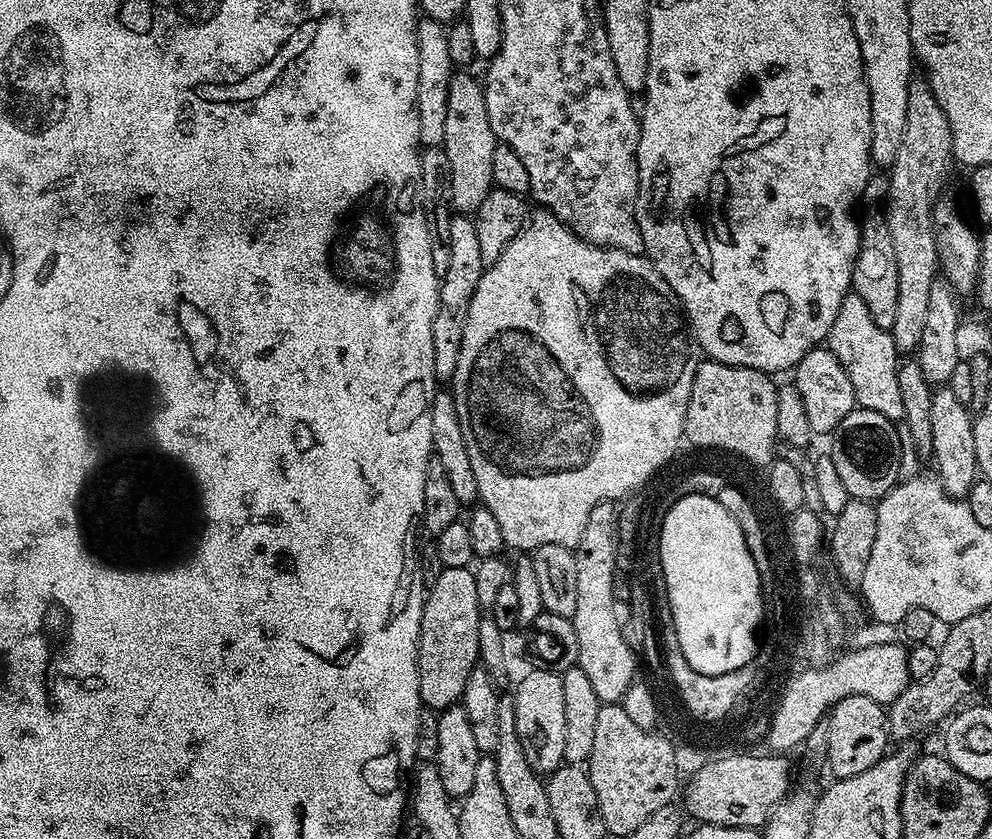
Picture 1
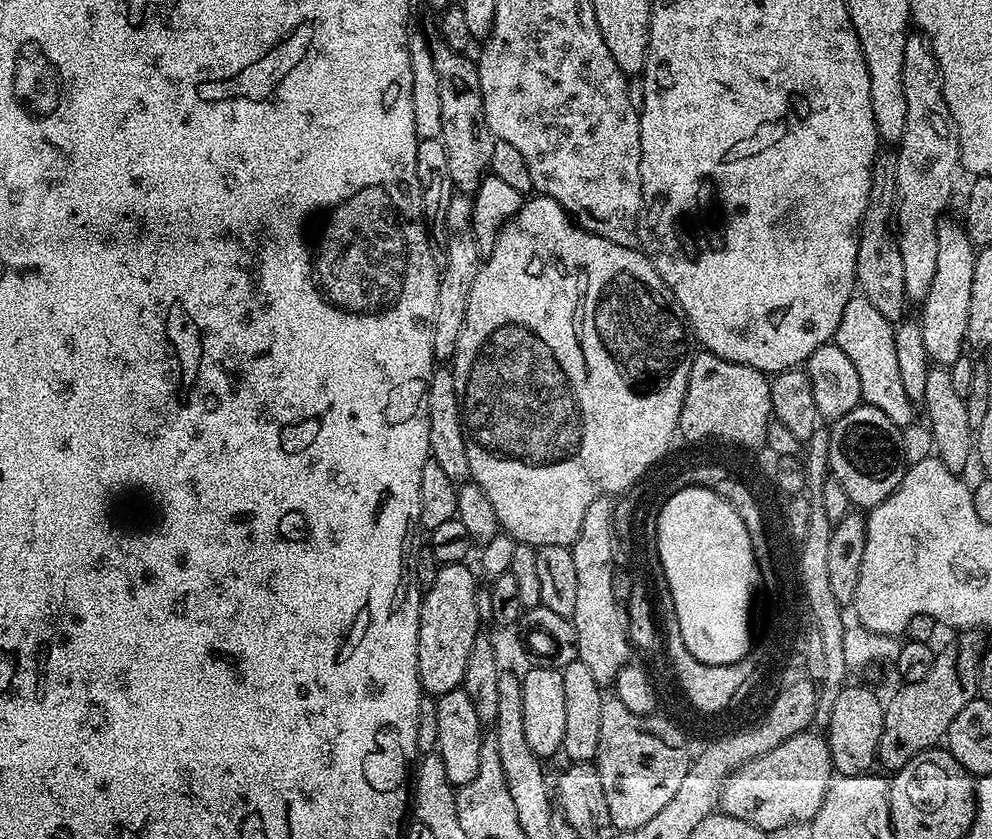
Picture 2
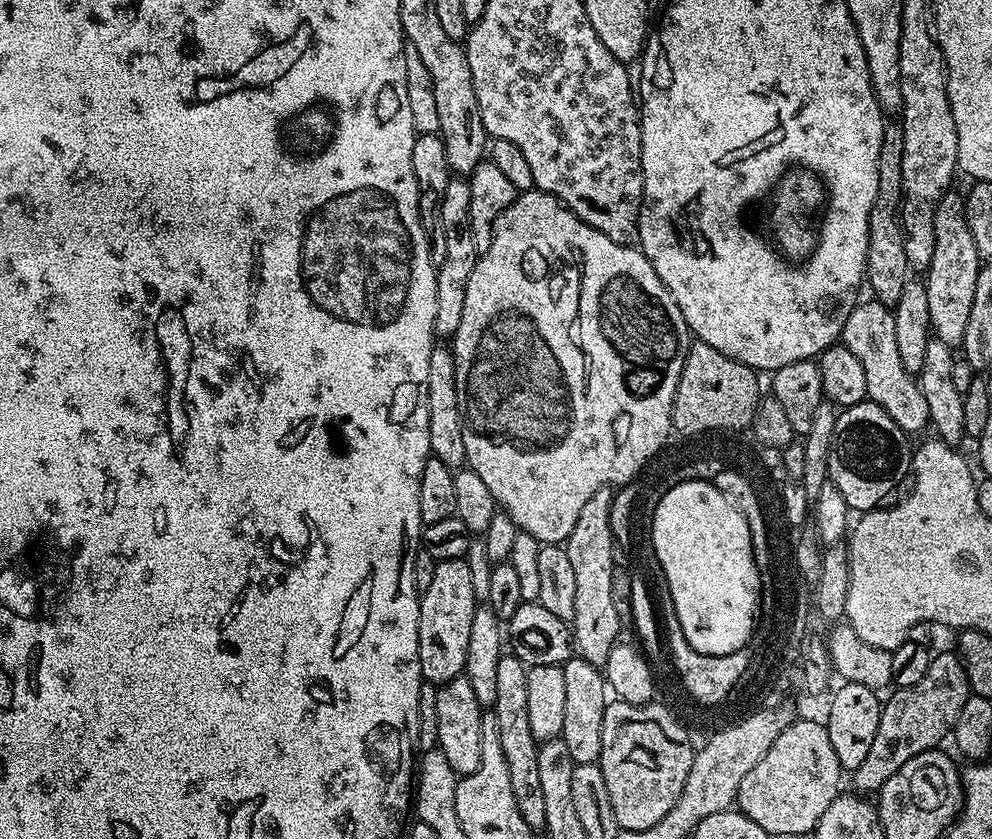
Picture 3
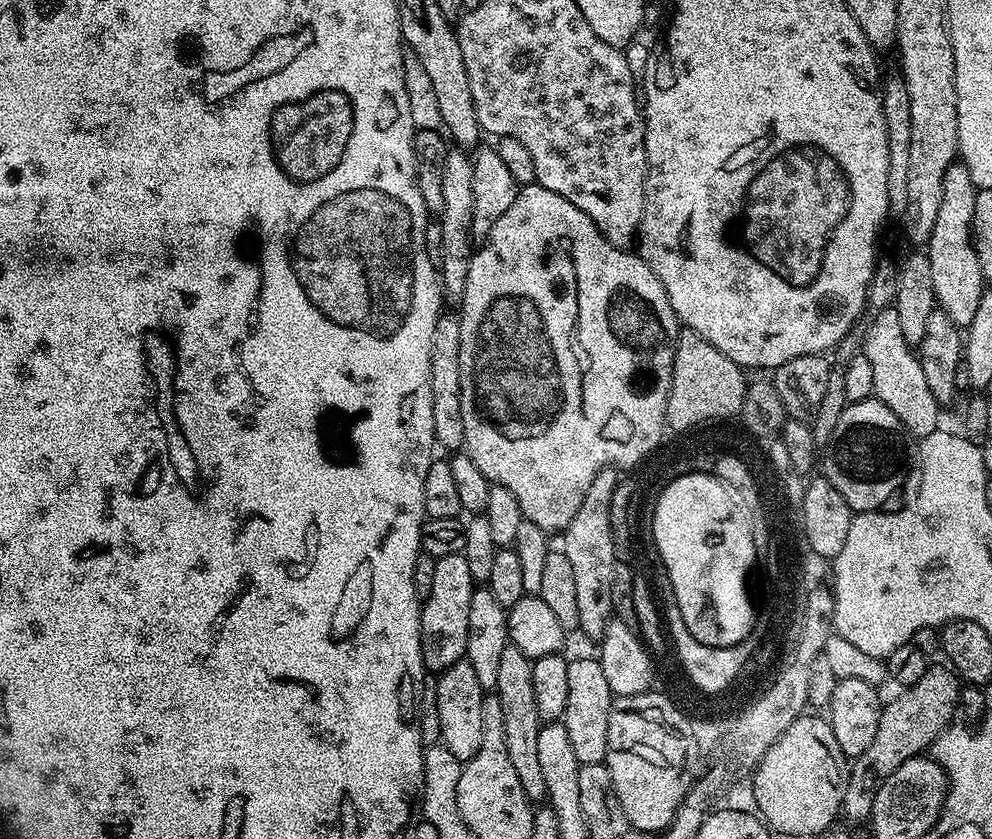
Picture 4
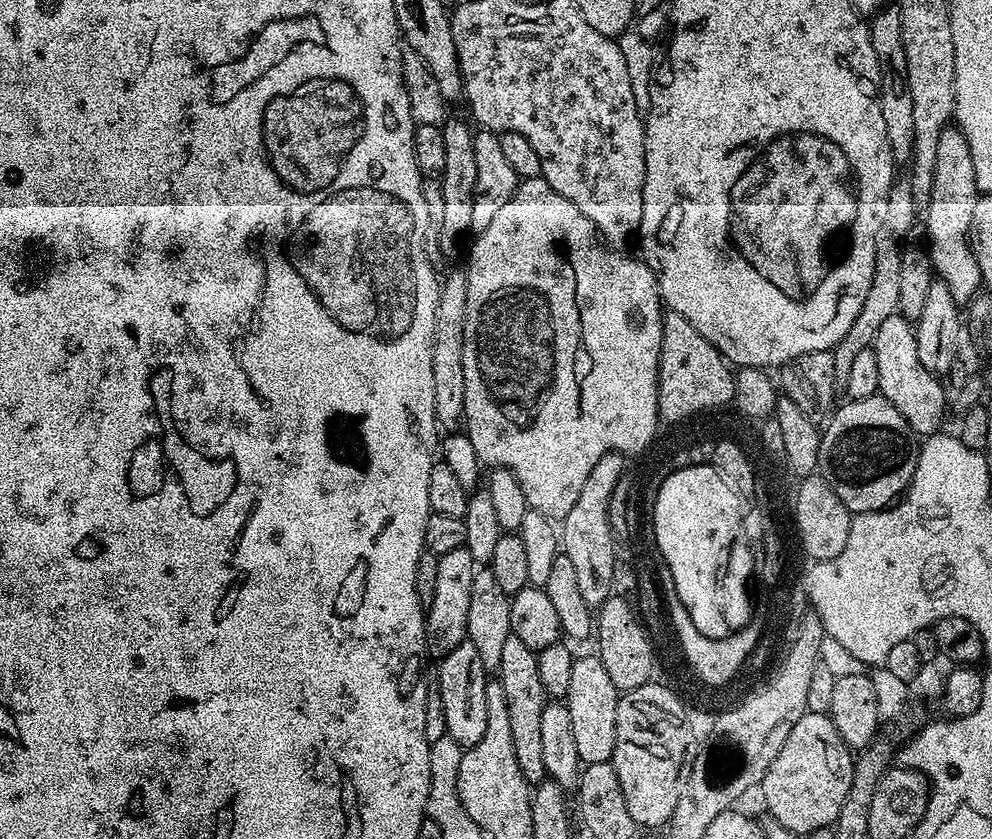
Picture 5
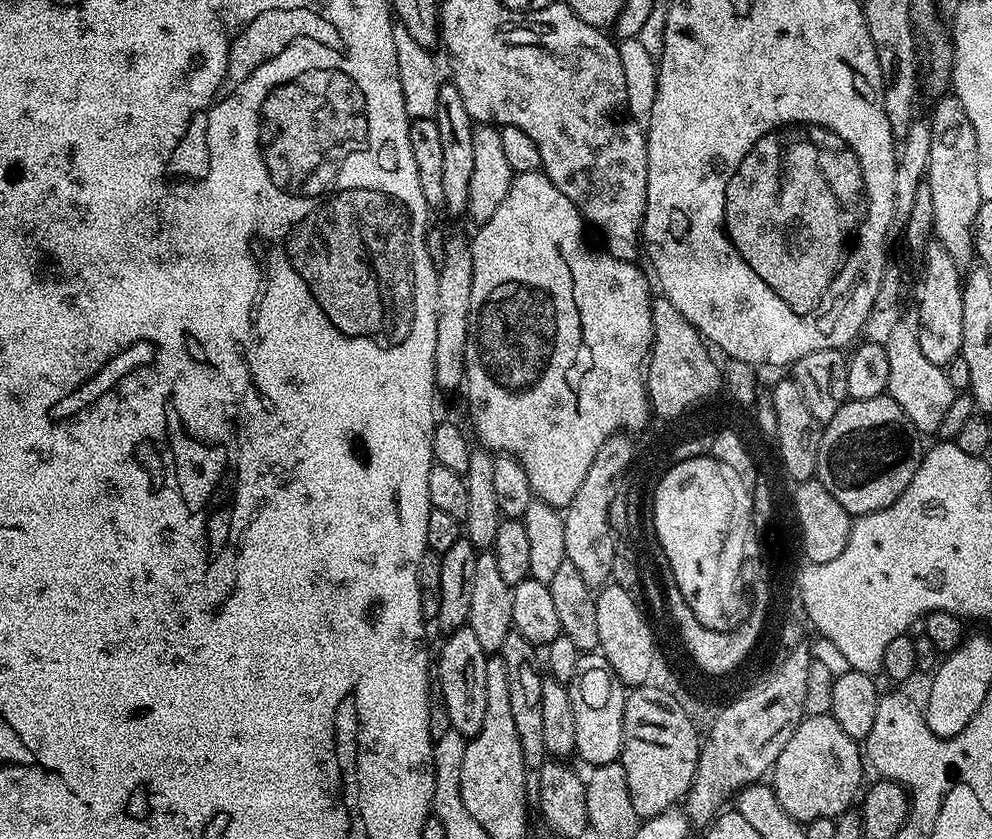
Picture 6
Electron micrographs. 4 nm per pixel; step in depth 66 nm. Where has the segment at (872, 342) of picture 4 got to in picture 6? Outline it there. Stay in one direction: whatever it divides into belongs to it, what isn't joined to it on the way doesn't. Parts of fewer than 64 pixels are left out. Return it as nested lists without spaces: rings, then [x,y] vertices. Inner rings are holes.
[[[900,324],[884,344],[886,358],[890,361],[890,380],[887,395],[892,397],[898,406],[910,418],[910,422],[921,434],[939,433],[942,418],[946,418],[946,410],[950,410],[950,402],[957,396],[955,388],[950,386],[947,371],[941,365],[929,362],[926,354],[922,354],[922,346],[916,337],[916,328],[913,325]]]

